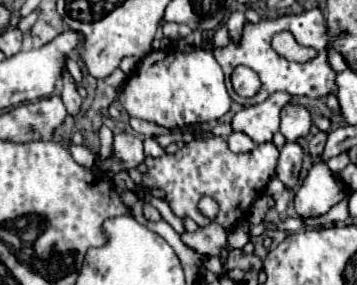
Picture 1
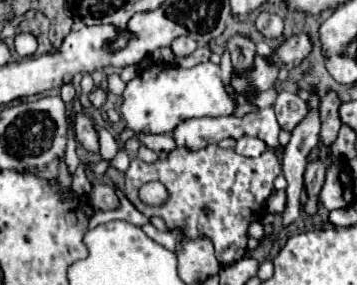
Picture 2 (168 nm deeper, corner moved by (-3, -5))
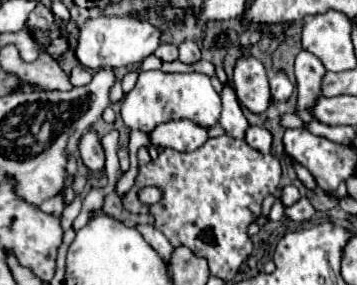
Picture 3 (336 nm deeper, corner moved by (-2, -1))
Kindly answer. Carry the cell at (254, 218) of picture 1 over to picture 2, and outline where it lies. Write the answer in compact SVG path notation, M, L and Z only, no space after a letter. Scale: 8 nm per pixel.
M273 191L267 199L269 213L281 213L285 209L285 191Z

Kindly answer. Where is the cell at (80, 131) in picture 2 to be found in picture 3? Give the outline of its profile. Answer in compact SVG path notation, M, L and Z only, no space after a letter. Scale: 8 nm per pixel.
M86 131L86 135L82 135L78 149L84 165L92 173L100 173L104 169L104 151L100 145L100 137L94 131Z

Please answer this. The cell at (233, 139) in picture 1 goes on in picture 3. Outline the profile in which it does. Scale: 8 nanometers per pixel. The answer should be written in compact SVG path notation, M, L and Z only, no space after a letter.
M250 127L246 133L246 141L250 147L254 147L262 153L268 153L270 145L272 145L272 133L264 127Z

